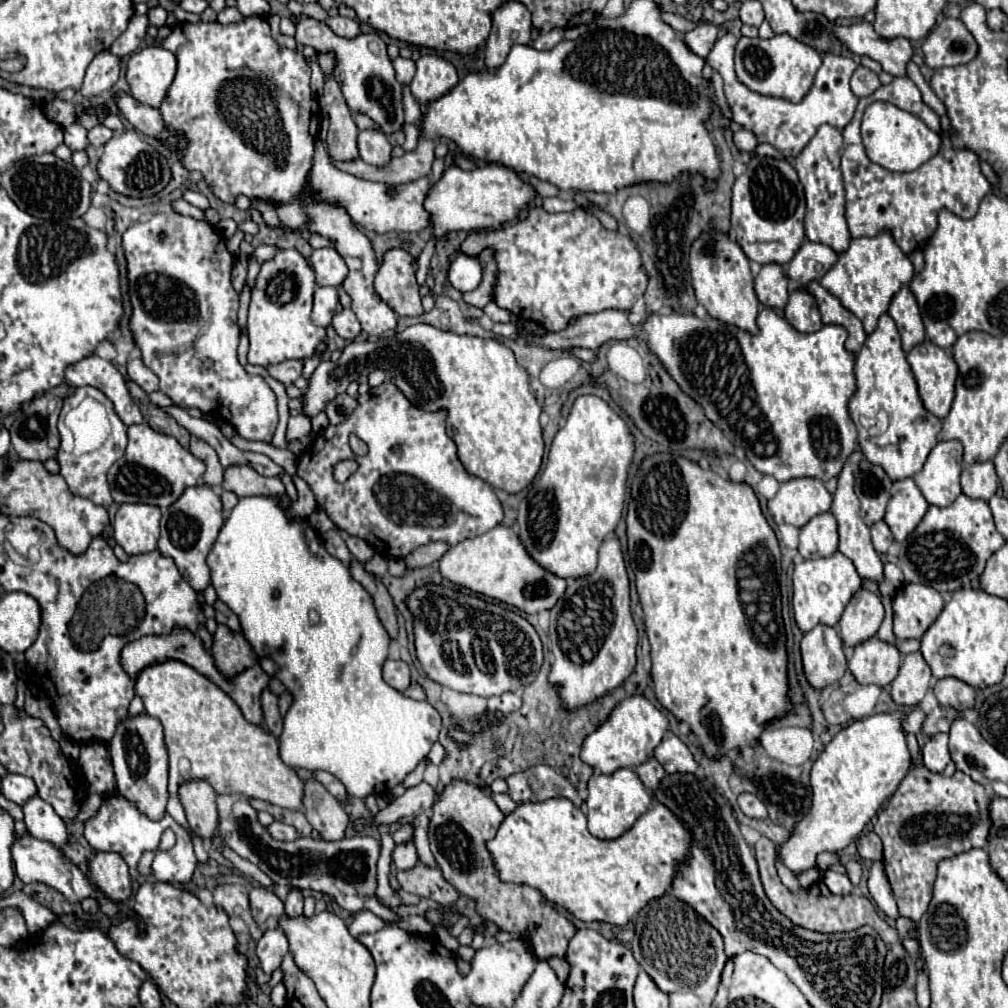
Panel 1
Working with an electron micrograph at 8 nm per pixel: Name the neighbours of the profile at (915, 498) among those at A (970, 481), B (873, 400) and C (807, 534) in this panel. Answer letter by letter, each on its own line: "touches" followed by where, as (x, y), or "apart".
A: apart
B: touches (903, 478)
C: apart

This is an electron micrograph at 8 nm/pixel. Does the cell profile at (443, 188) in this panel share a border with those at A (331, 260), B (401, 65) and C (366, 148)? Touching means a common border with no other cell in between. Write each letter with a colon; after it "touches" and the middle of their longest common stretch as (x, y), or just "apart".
A: apart
B: apart
C: apart

